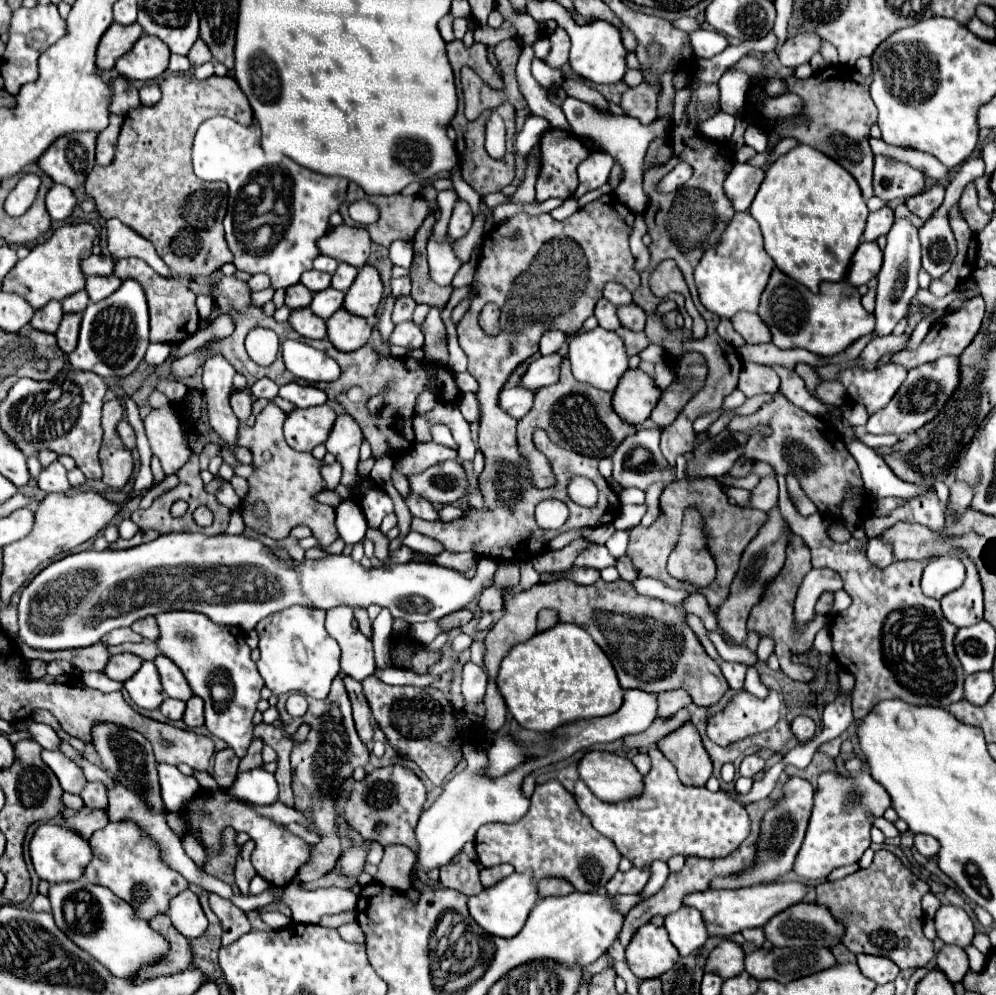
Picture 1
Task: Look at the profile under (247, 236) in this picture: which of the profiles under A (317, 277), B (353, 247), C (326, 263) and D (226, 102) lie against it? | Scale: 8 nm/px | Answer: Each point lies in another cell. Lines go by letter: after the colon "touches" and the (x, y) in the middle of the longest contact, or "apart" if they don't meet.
A: touches (303, 273)
B: touches (319, 238)
C: touches (314, 260)
D: touches (217, 180)

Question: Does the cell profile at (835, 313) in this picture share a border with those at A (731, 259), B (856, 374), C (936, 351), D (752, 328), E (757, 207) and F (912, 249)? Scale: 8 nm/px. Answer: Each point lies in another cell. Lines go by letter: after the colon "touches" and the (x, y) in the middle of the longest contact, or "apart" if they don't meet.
A: touches (763, 289)
B: apart
C: apart
D: touches (765, 325)
E: touches (806, 285)
F: touches (875, 321)

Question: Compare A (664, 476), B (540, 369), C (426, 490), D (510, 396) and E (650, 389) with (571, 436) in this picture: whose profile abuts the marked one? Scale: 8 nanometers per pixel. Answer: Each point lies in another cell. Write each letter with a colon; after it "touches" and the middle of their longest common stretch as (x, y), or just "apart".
A: touches (623, 442)
B: touches (558, 377)
C: apart
D: touches (530, 409)
E: touches (619, 415)

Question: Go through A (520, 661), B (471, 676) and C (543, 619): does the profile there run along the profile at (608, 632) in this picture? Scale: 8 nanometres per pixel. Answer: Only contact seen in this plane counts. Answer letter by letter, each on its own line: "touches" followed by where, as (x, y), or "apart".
A: touches (599, 647)
B: touches (485, 690)
C: touches (542, 609)

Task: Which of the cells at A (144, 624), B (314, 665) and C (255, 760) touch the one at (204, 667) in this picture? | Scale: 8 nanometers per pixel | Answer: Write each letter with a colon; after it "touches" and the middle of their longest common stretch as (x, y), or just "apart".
A: touches (157, 627)
B: touches (260, 675)
C: touches (247, 748)

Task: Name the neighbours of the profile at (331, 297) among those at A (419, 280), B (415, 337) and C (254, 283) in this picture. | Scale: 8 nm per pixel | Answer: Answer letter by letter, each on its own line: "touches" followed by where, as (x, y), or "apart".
A: apart
B: apart
C: apart

